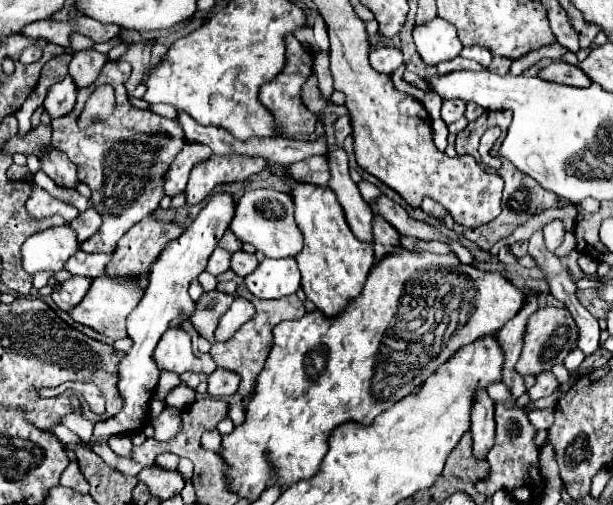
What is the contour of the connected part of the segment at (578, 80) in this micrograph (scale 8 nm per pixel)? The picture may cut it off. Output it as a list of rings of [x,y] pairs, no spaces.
[[[555,60],[551,62],[547,68],[543,68],[539,72],[539,76],[543,76],[543,80],[551,80],[551,82],[559,82],[559,84],[569,84],[569,86],[591,86],[591,78],[587,78],[587,74],[583,74],[583,70],[579,70],[573,64],[567,64],[563,60]]]

